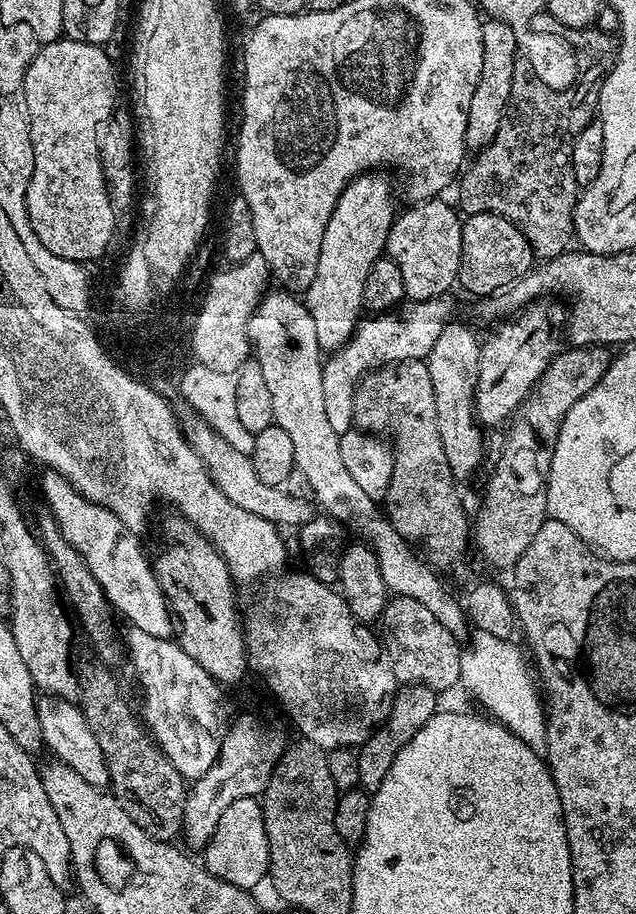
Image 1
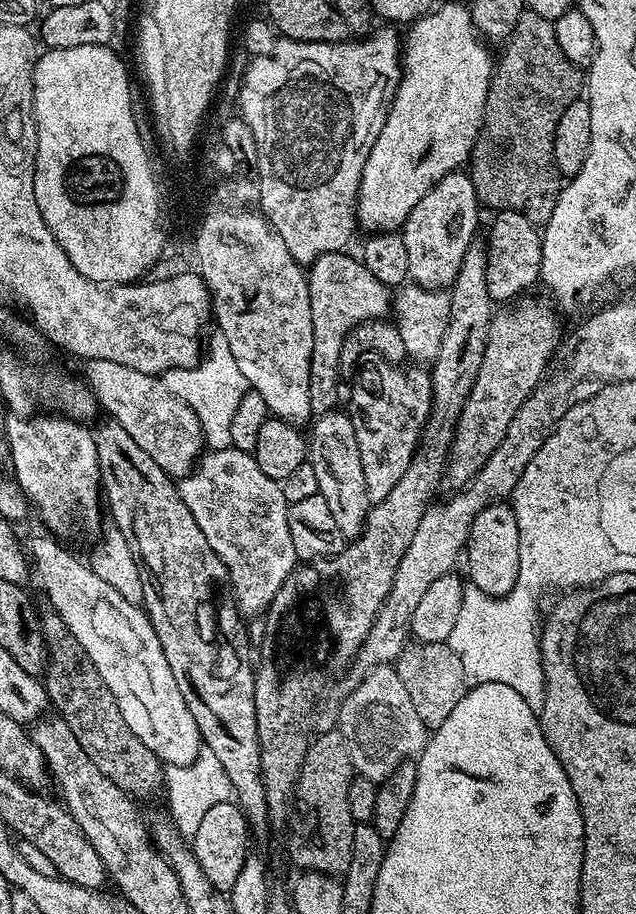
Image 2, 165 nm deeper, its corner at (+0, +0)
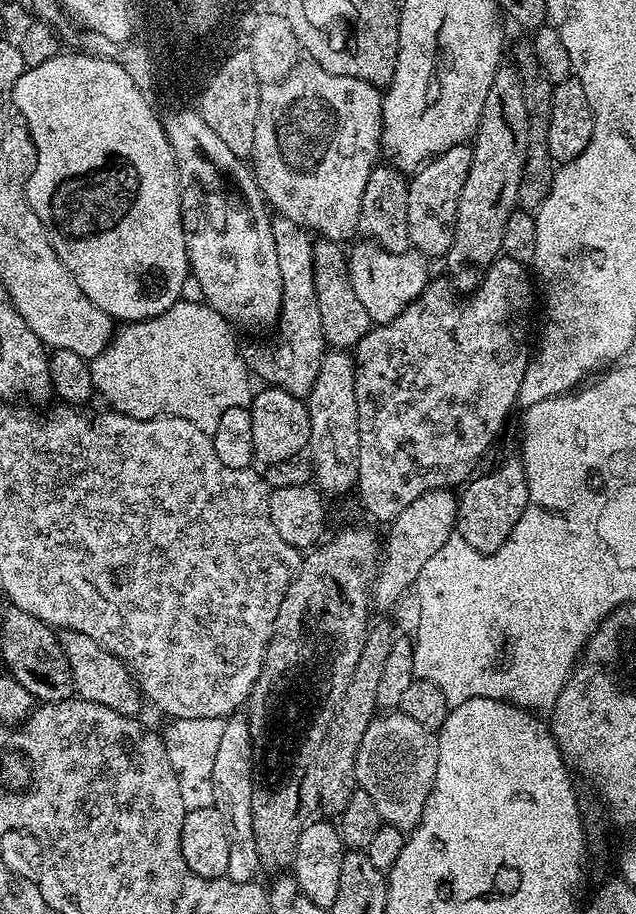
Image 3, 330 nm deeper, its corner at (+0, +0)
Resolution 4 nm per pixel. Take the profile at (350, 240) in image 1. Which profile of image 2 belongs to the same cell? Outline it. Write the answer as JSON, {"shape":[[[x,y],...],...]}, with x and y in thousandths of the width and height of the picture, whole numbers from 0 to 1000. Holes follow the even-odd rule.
{"shape":[[[693,3],[690,9],[648,23],[640,35],[629,93],[610,118],[601,147],[594,147],[588,160],[582,160],[582,173],[575,173],[569,199],[563,204],[560,244],[579,256],[634,251],[645,230],[670,217],[676,207],[701,195],[701,190],[728,185],[737,178],[742,161],[761,138],[761,117],[767,91],[774,88],[777,61],[767,58],[769,49],[742,27],[741,8],[734,3]]]}

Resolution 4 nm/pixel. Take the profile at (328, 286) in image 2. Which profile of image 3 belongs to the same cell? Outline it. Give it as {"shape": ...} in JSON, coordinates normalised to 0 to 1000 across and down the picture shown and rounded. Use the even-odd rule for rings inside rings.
{"shape":[[[439,234],[428,236],[428,255],[443,295],[443,335],[431,360],[434,373],[429,374],[428,382],[384,376],[381,386],[398,412],[410,411],[417,421],[450,427],[450,431],[481,435],[494,422],[494,414],[500,414],[500,400],[506,400],[513,384],[506,344],[500,344],[500,326],[494,322],[494,263],[483,249],[473,249],[461,241],[451,241]]]}

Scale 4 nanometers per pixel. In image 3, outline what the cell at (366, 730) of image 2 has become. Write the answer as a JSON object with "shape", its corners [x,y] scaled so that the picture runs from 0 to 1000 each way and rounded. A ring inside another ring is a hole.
{"shape":[[[610,777],[586,783],[582,794],[575,794],[575,803],[569,803],[569,816],[563,816],[560,856],[563,861],[575,864],[575,869],[582,869],[582,873],[588,873],[588,882],[594,882],[602,900],[637,912],[649,910],[660,903],[670,873],[676,873],[682,847],[689,847],[689,805],[684,800],[664,795],[651,790],[651,786],[627,777]]]}

